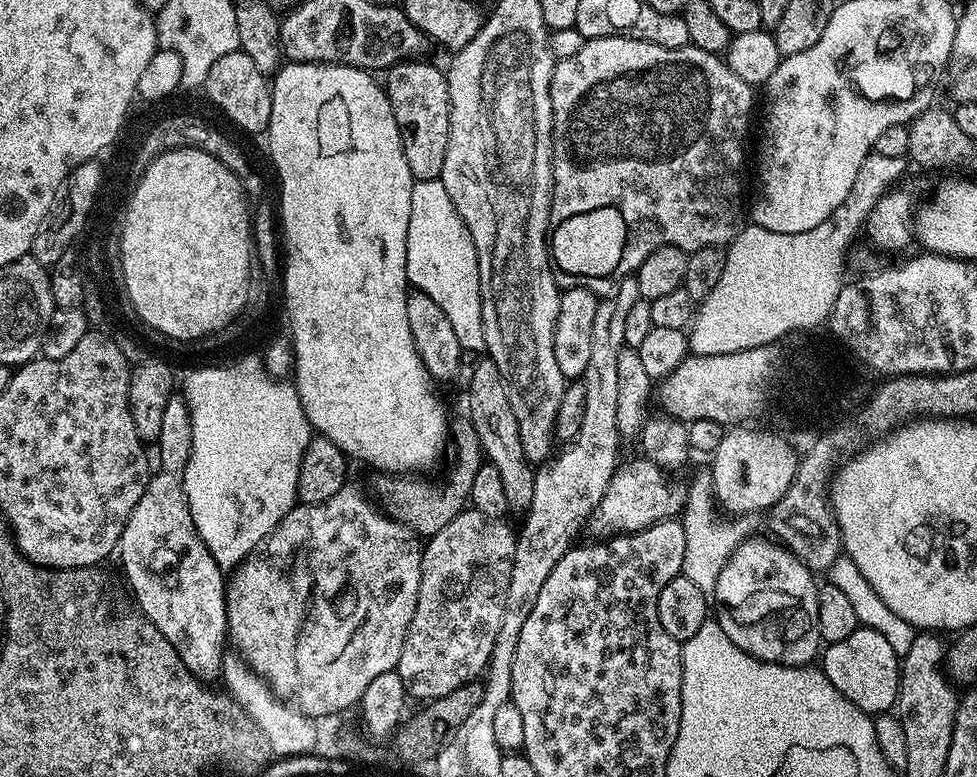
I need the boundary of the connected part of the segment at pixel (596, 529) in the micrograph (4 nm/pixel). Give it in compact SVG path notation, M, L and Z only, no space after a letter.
M647 458L621 463L615 469L612 480L606 486L605 496L590 515L592 532L602 538L616 538L621 534L640 534L669 515L672 496L664 485L665 477L659 468Z

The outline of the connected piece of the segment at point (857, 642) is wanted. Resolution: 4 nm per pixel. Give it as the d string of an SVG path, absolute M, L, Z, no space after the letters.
M857 626L850 638L827 645L822 652L822 671L837 692L869 714L887 712L897 703L900 694L901 661L890 642L876 629Z

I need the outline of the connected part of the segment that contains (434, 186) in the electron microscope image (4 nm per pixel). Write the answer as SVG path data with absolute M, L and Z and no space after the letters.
M439 180L413 183L410 198L410 226L406 238L406 270L413 289L425 292L450 318L461 349L483 353L484 323L480 305L480 270L476 246L463 217L454 206L446 186Z

